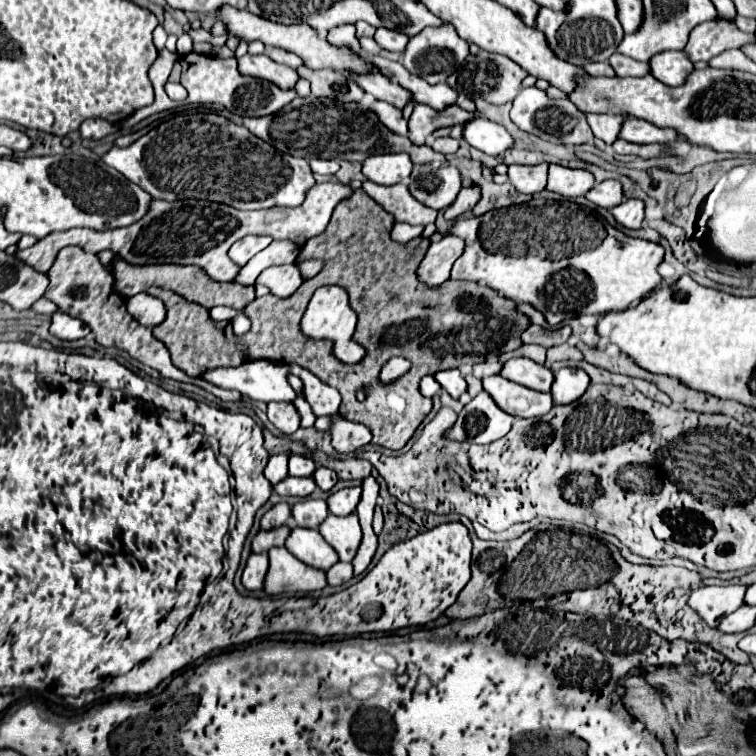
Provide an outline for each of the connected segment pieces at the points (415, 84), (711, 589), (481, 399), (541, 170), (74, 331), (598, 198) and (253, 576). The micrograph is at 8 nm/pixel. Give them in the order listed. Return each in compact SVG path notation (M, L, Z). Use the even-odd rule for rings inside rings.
M372 56L372 62L376 62L380 66L380 70L388 70L388 74L392 74L392 78L396 78L396 82L400 86L404 86L406 90L410 90L414 94L416 102L428 104L434 110L444 110L446 106L456 104L456 90L452 90L448 84L428 84L422 78L416 78L414 74L408 74L408 70L404 70L402 64L380 58L380 56Z
M702 586L692 592L688 604L710 628L716 628L722 616L728 616L732 610L744 606L744 596L746 586Z
M482 390L462 408L454 426L444 432L444 438L454 442L490 444L506 436L512 422L514 416L500 410L496 402Z
M548 164L538 166L508 166L508 178L512 186L522 194L534 194L542 192L546 188L548 178Z
M64 312L52 314L52 326L50 326L52 336L56 336L60 340L78 340L78 338L84 338L88 332L90 332L90 328L82 320L72 318Z
M604 180L602 184L596 184L588 194L586 198L590 202L594 202L596 206L602 206L602 208L614 208L622 202L624 194L622 194L622 184L618 180Z
M250 554L242 572L242 584L246 590L260 590L268 570L268 554Z

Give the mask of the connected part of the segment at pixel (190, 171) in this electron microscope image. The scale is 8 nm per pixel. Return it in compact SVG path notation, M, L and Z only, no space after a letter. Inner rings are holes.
M180 114L162 124L158 130L152 128L148 134L138 138L128 148L112 148L102 156L102 160L122 172L128 180L136 182L152 198L160 200L212 200L224 202L238 210L260 210L272 206L300 206L306 198L306 192L316 184L310 164L304 158L294 158L290 154L278 152L268 142L250 134L244 126L236 126L220 114Z

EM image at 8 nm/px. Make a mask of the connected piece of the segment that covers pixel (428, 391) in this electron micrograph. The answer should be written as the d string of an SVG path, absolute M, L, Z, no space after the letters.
M424 376L420 380L420 394L426 398L432 398L436 392L440 390L440 384L436 384L436 380L432 376Z

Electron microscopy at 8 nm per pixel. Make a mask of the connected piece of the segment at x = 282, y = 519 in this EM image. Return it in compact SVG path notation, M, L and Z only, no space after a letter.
M278 502L276 506L272 506L260 520L260 530L272 530L278 526L284 526L290 518L290 504L286 502Z

